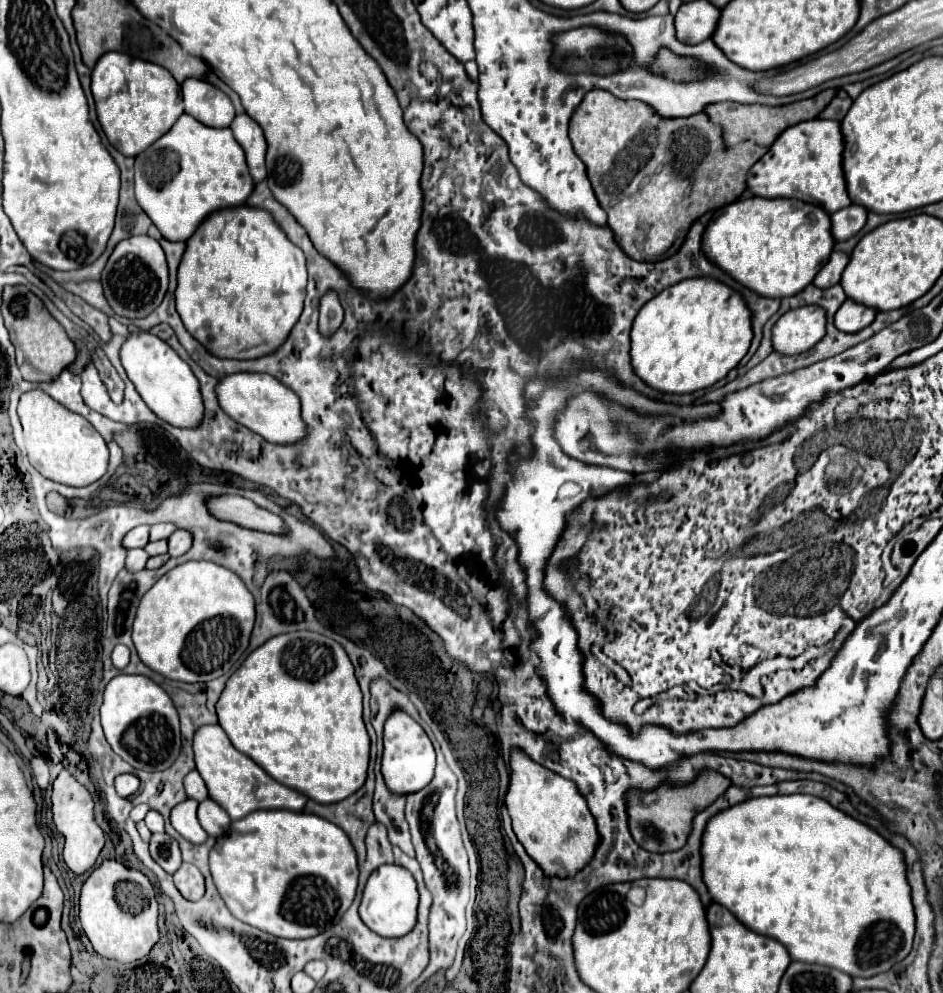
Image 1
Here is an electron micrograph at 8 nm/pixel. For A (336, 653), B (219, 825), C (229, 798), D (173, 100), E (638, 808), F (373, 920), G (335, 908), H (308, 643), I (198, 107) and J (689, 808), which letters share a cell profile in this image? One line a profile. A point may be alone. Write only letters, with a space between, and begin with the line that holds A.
A H
B
C
D
E J
F
G
I

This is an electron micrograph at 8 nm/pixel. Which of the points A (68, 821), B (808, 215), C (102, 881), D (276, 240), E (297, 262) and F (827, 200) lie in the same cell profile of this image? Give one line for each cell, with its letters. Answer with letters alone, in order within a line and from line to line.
A
B
C
D E
F

